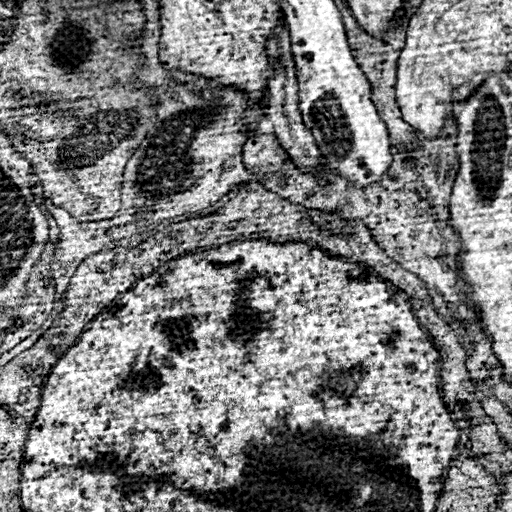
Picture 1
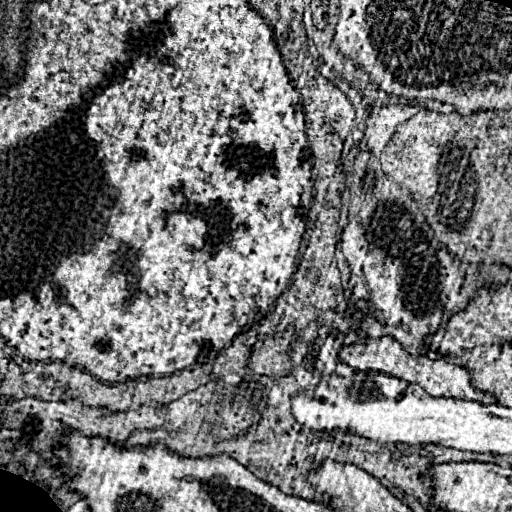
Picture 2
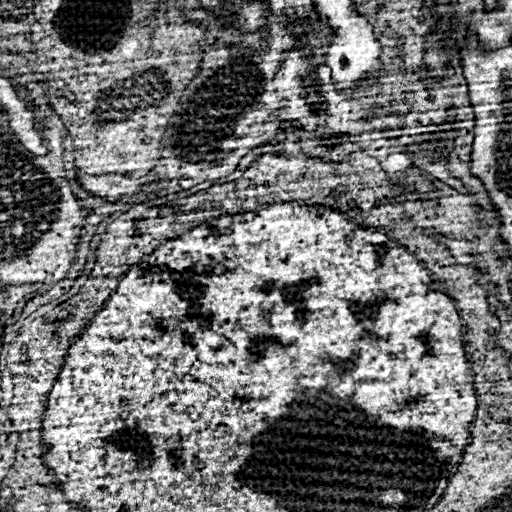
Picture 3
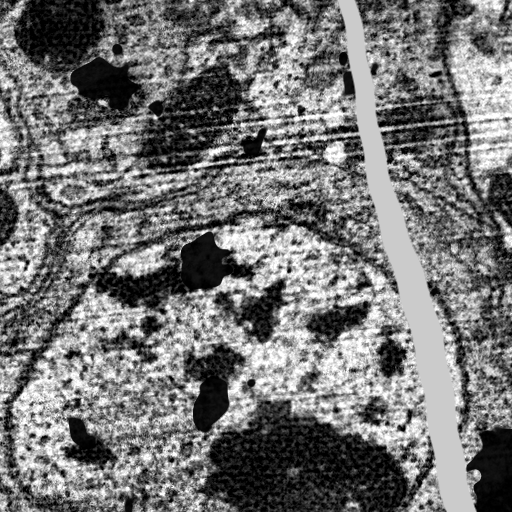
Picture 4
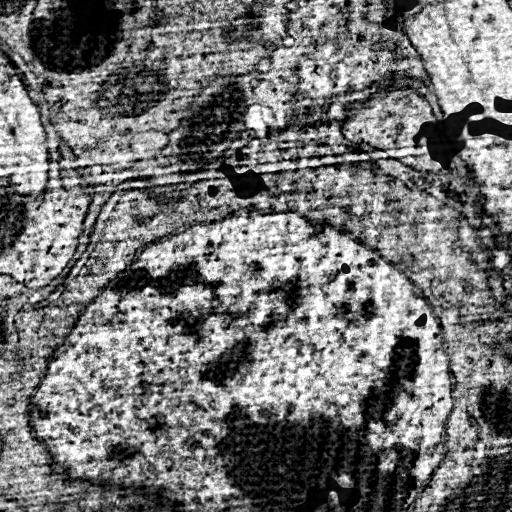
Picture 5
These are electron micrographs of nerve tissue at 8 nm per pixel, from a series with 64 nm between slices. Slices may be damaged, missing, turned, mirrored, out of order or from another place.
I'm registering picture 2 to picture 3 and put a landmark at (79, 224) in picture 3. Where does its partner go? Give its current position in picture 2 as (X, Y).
(367, 89)

